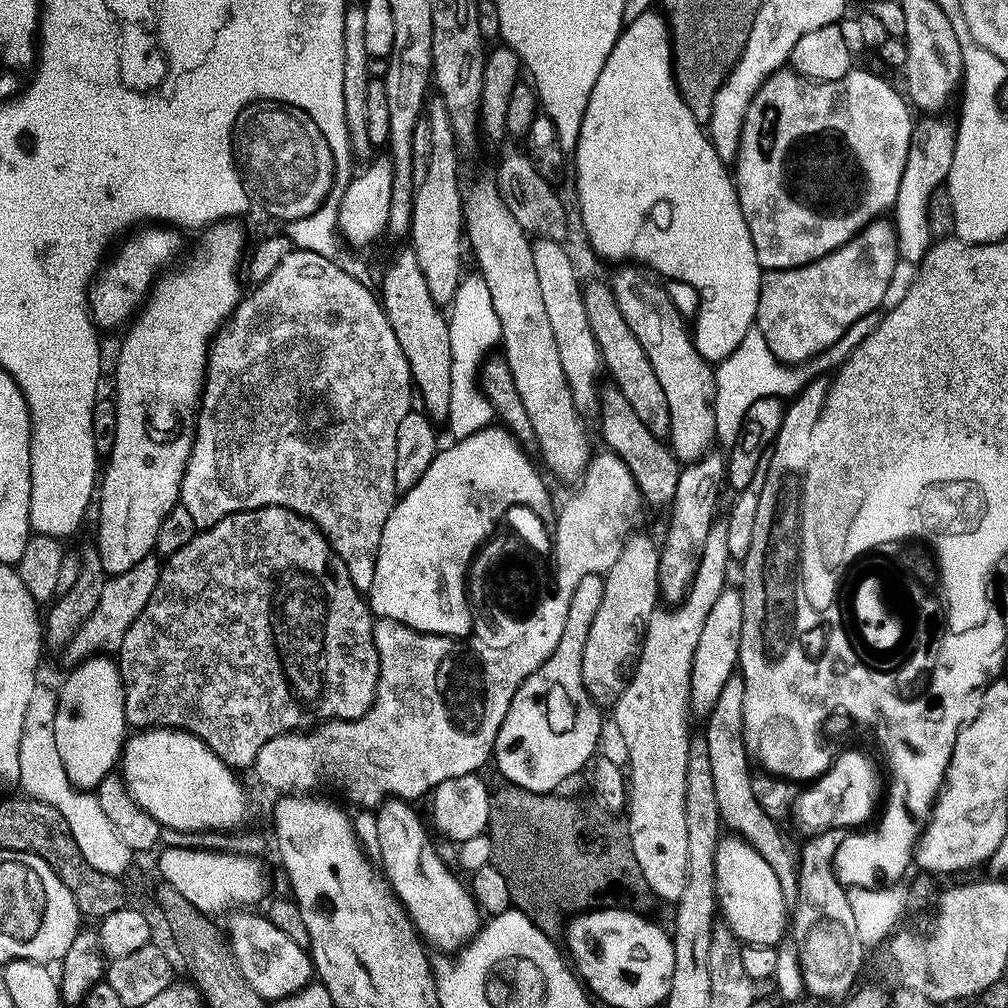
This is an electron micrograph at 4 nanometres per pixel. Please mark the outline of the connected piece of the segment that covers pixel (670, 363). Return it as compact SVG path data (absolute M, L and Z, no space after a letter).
M620 266L610 277L613 296L622 317L646 350L650 363L662 384L670 406L670 430L667 443L677 460L691 462L710 452L716 440L716 411L712 400L716 397L714 368L697 350L693 337L684 329L684 320L676 304L651 280L636 268Z

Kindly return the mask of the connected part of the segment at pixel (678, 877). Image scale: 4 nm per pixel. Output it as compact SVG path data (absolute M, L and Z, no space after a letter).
M724 522L713 523L711 530L706 534L706 546L702 546L702 558L698 562L698 570L692 579L692 585L689 586L688 592L684 599L675 606L660 606L655 609L648 620L648 626L642 633L642 643L639 647L639 655L635 660L635 665L627 678L627 684L624 691L617 697L614 703L616 709L616 728L624 735L623 751L631 759L631 767L626 772L627 780L627 805L626 805L626 827L630 834L630 842L634 846L634 858L638 858L638 866L648 883L648 891L654 897L660 900L669 900L675 902L682 898L682 892L686 890L686 878L688 877L688 859L686 858L686 762L688 761L688 741L690 731L688 732L688 716L690 717L689 700L691 698L691 663L694 662L694 652L697 649L698 638L701 637L702 626L705 625L709 611L713 609L714 602L722 594L726 587L724 581L724 571L727 570L730 561L729 547L727 546L727 526Z

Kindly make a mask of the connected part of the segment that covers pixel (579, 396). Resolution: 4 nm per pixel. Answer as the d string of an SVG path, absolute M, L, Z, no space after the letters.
M540 236L536 239L531 241L531 258L534 260L534 270L538 277L538 286L541 287L542 302L545 303L546 314L549 315L550 328L553 331L554 342L557 343L558 356L571 390L571 398L581 415L588 416L590 413L593 415L599 411L599 387L596 380L602 363L597 340L583 304L583 289L574 276L563 245L547 236Z

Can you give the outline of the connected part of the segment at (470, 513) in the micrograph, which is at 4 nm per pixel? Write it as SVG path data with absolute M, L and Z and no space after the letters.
M489 426L473 436L457 439L445 452L444 449L437 451L426 474L422 474L420 481L397 499L390 518L386 518L376 555L374 582L366 593L373 617L400 622L408 628L435 636L464 638L469 635L474 617L473 609L468 606L470 597L463 588L465 565L470 565L468 558L474 554L474 546L488 533L494 518L523 506L538 514L545 524L552 526L556 523L557 509L554 504L552 508L552 496L540 477L541 469L536 469L520 448L523 448L521 441L507 428Z

